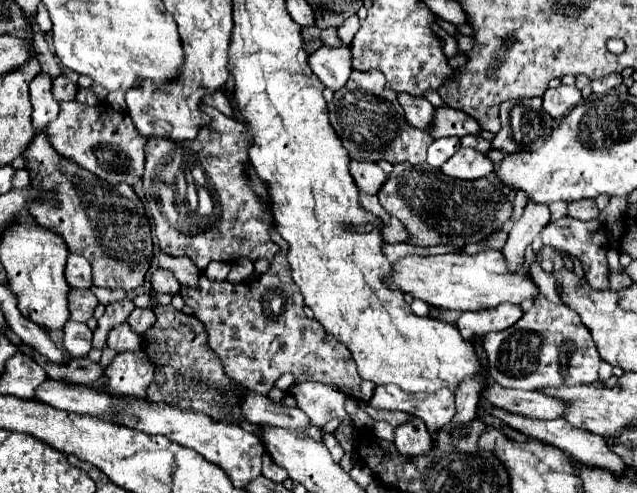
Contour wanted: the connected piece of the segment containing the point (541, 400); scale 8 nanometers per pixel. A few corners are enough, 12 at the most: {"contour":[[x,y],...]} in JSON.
{"contour":[[491,383],[483,397],[525,417],[561,419],[565,401]]}

